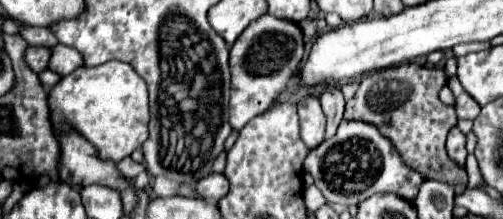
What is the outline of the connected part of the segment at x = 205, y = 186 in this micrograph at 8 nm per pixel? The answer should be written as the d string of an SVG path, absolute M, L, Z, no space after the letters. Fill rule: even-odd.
M209 174L207 178L201 178L201 182L195 182L195 192L199 198L219 202L229 192L229 180L223 174Z

